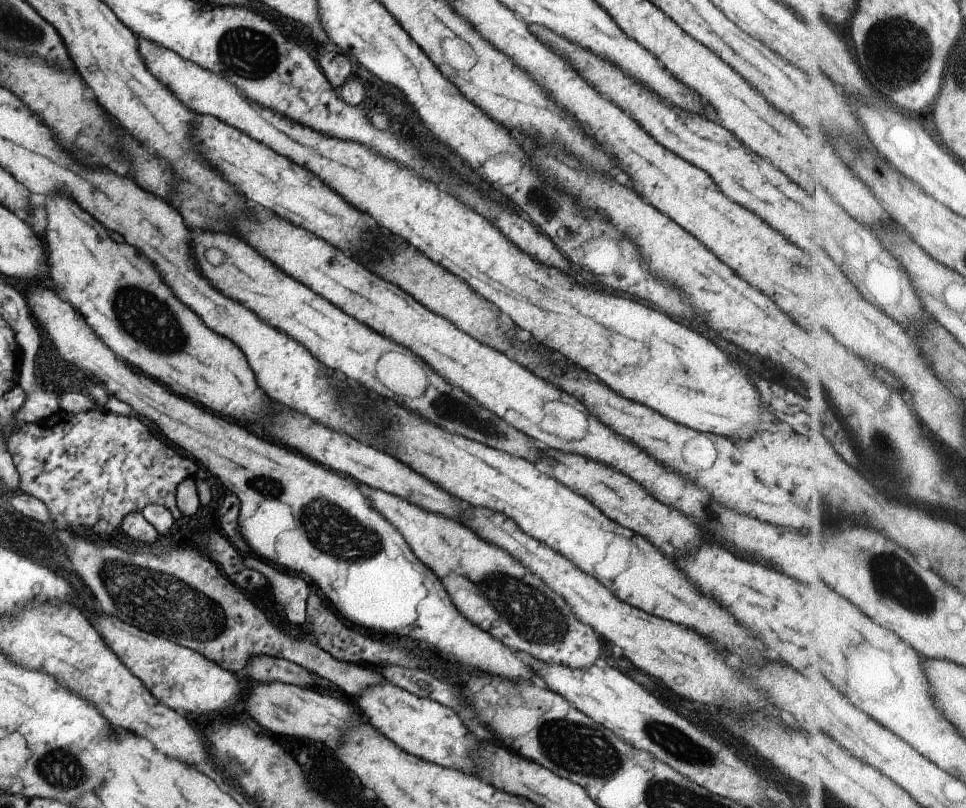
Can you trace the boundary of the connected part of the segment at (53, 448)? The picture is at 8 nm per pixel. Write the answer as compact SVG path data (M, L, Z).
M102 407L98 409L87 410L86 412L77 413L76 415L70 415L64 411L60 411L51 417L41 420L39 423L20 423L15 430L12 430L6 438L6 448L13 458L14 466L19 474L19 487L22 489L23 493L29 494L38 500L41 500L49 510L52 522L56 528L60 530L70 530L72 532L78 532L78 530L92 530L94 534L102 536L102 532L106 534L114 534L114 530L121 528L122 521L130 513L141 513L143 508L148 505L162 505L167 508L172 513L175 520L180 520L183 514L177 505L177 500L175 499L175 492L177 491L177 486L188 477L195 478L198 466L194 462L194 458L190 460L190 456L180 451L175 447L168 446L164 444L160 438L157 438L156 434L153 436L152 432L142 422L134 415L122 416L110 414L110 412Z

